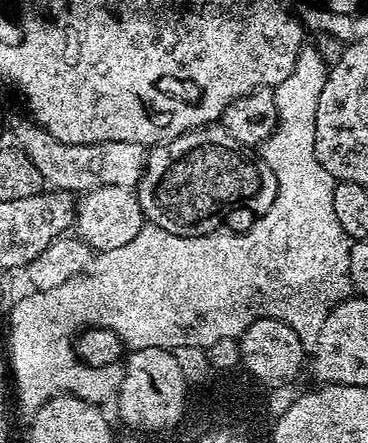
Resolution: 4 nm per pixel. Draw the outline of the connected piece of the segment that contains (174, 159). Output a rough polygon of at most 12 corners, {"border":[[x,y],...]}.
{"border":[[219,123],[151,145],[147,223],[198,236],[266,214],[276,179]]}

